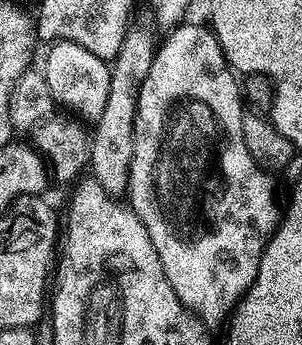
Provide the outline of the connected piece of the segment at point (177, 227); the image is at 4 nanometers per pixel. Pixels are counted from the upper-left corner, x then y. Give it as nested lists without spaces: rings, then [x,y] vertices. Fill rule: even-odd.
[[[191,21],[183,22],[181,25],[173,28],[169,32],[170,35],[166,40],[157,46],[154,53],[154,60],[152,65],[148,69],[148,77],[144,77],[144,85],[140,89],[140,97],[138,98],[138,108],[136,109],[136,121],[134,122],[134,152],[132,153],[132,165],[130,166],[130,186],[128,188],[128,203],[129,206],[138,214],[139,221],[144,225],[144,229],[148,229],[148,237],[152,241],[152,245],[156,245],[156,253],[160,257],[160,265],[164,269],[164,277],[168,277],[168,285],[176,293],[176,297],[185,305],[187,309],[194,315],[194,317],[206,324],[207,328],[214,329],[227,322],[233,316],[235,308],[238,303],[241,302],[243,295],[246,294],[246,290],[252,285],[252,281],[256,281],[256,273],[258,272],[258,266],[260,265],[260,257],[264,253],[266,248],[266,242],[274,236],[274,231],[277,230],[280,222],[280,205],[278,209],[278,199],[274,196],[274,183],[272,180],[271,172],[266,168],[261,167],[254,158],[252,153],[248,153],[248,145],[244,145],[244,129],[242,128],[242,121],[244,118],[244,95],[240,90],[240,83],[236,78],[235,72],[232,70],[229,63],[226,61],[226,55],[222,51],[222,46],[218,43],[218,38],[215,37],[213,30],[209,26],[203,25],[203,27],[197,27],[196,24],[190,23]]]

